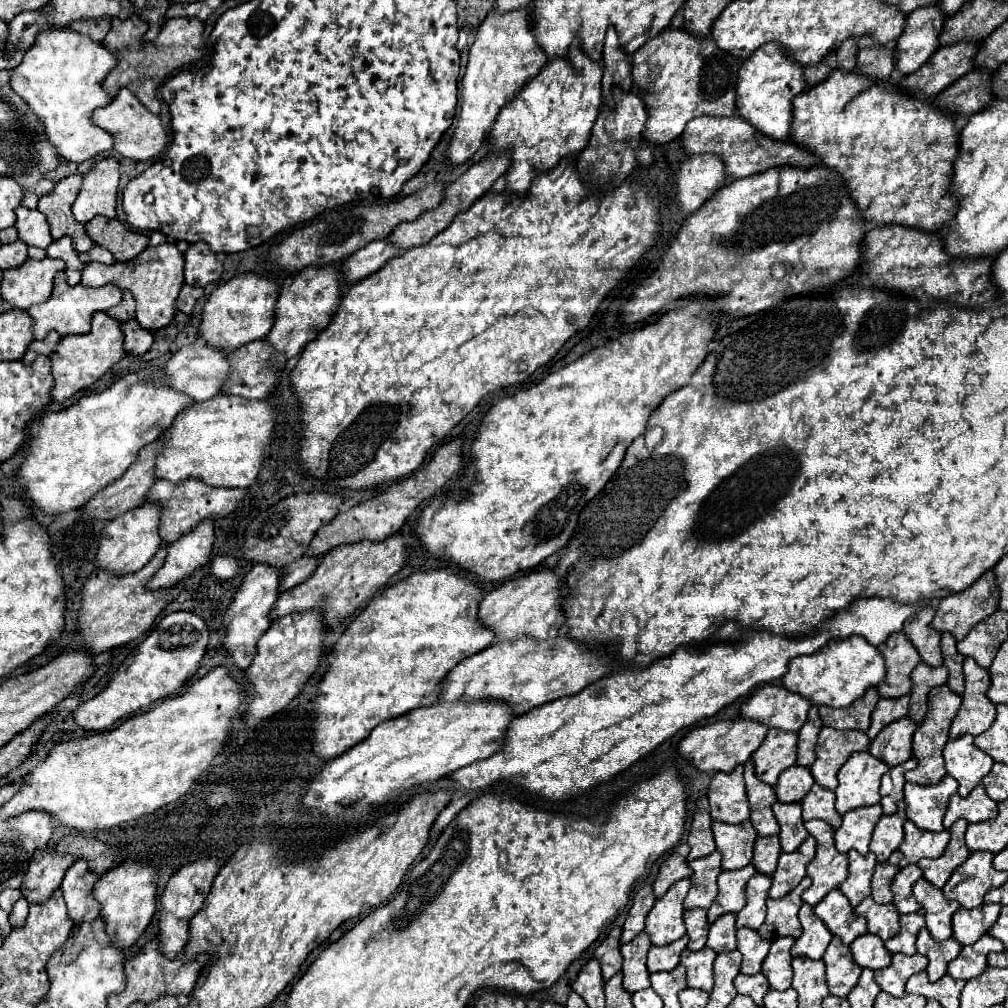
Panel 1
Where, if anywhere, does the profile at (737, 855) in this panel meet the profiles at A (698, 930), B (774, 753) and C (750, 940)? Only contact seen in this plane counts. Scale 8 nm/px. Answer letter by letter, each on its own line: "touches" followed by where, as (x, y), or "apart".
A: apart
B: apart
C: apart

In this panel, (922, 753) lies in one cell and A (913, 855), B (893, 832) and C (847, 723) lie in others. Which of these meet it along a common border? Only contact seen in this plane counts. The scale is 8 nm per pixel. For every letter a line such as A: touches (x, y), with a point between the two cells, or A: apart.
A: apart
B: apart
C: apart

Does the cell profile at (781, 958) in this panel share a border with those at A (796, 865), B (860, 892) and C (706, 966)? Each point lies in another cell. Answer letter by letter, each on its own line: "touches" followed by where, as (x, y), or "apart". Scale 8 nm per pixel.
A: apart
B: apart
C: apart

